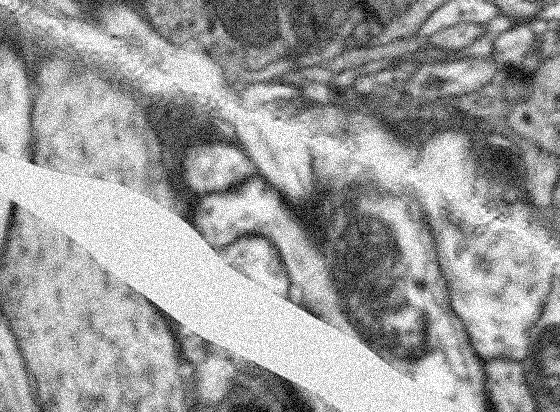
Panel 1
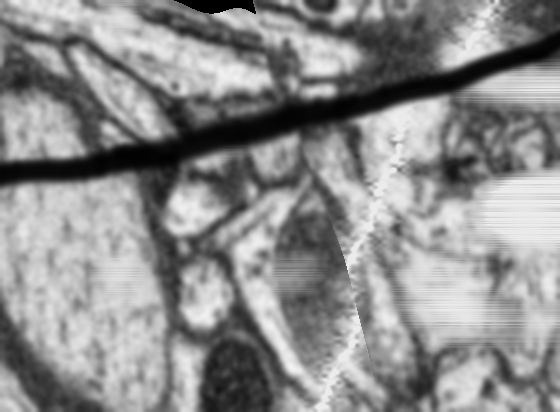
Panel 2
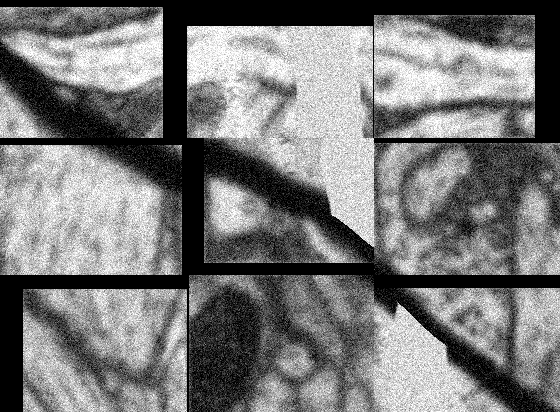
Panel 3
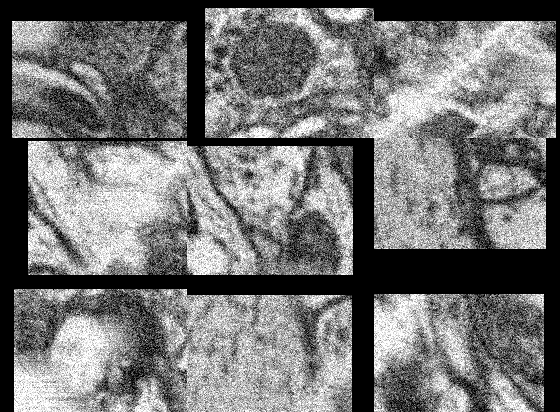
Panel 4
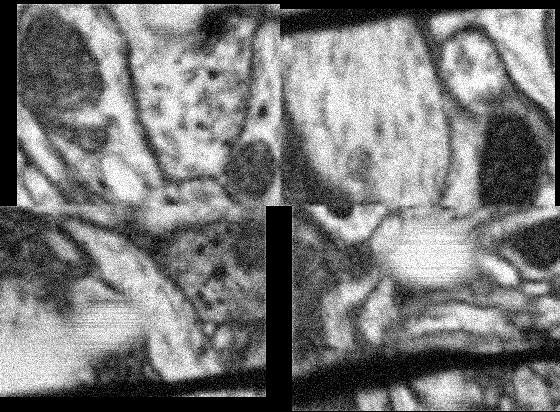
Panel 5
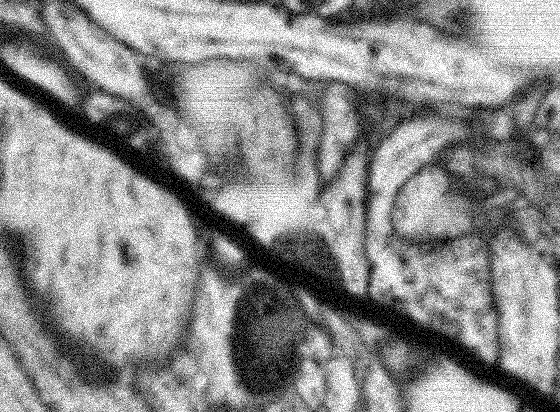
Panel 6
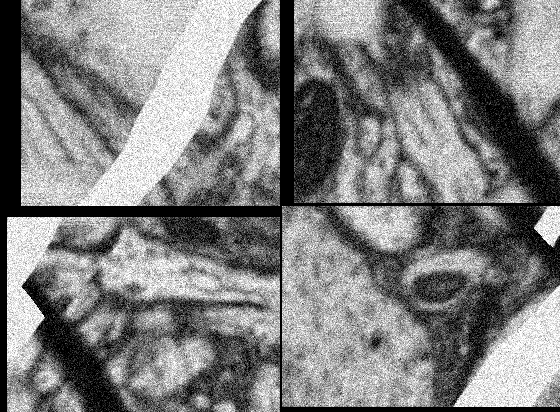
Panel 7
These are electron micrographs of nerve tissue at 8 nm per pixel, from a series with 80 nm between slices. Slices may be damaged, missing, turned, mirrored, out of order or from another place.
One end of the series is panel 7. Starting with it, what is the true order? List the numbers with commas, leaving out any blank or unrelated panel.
7, 3, 6, 2, 5, 1, 4

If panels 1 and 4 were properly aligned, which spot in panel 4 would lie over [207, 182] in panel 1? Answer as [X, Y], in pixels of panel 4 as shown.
[506, 195]

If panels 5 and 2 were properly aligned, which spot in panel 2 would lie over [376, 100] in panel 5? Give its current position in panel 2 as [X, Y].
[95, 333]

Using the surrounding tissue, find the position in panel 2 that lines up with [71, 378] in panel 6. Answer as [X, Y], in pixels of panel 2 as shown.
[61, 385]

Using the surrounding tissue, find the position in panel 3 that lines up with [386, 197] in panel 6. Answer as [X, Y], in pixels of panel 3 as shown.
[391, 193]

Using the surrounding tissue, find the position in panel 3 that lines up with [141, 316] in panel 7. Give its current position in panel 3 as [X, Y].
[385, 124]

